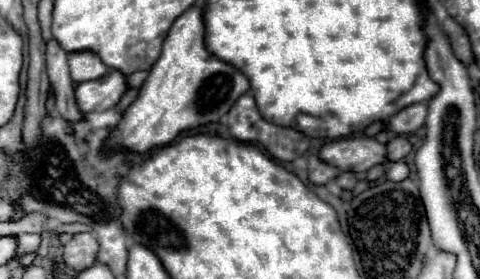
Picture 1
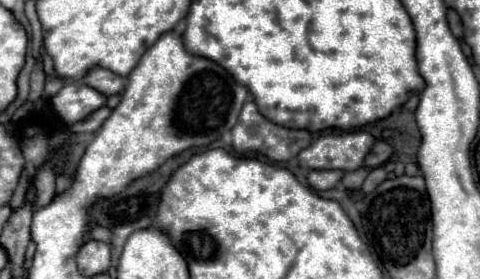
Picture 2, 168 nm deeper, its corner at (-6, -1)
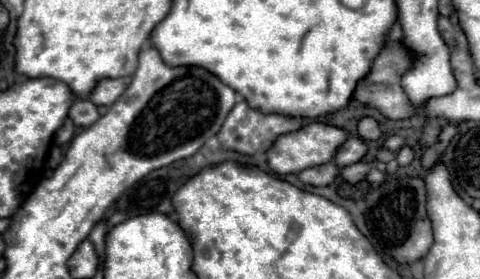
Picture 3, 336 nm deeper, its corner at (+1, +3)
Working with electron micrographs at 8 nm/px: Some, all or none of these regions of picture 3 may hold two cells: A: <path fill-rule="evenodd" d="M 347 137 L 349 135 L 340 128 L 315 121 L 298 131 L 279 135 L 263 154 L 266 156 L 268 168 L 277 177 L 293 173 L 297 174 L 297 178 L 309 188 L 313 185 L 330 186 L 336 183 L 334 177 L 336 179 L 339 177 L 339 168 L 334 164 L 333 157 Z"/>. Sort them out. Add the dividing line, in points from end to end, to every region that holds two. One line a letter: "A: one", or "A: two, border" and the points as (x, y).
A: two, border (332, 162), (323, 162), (304, 168), (297, 174)

